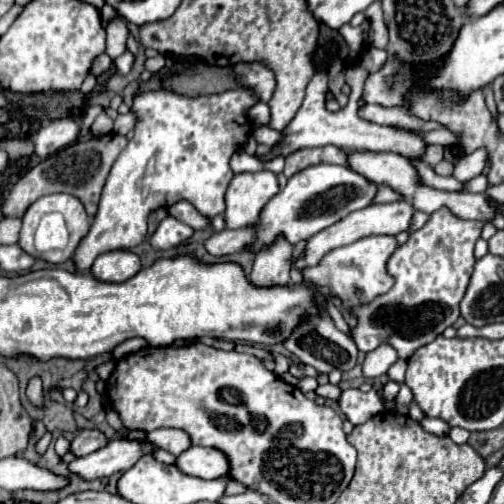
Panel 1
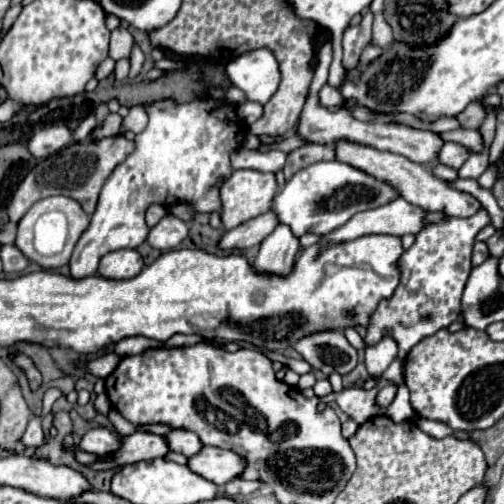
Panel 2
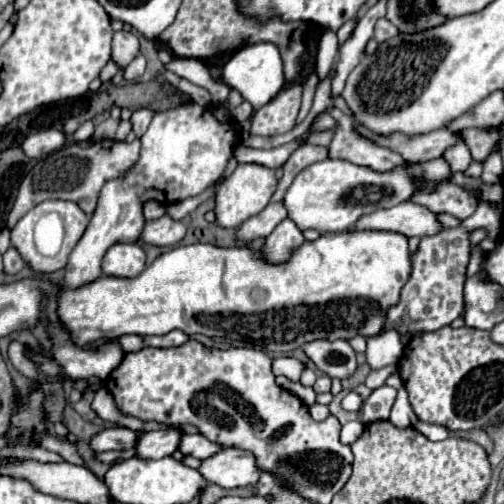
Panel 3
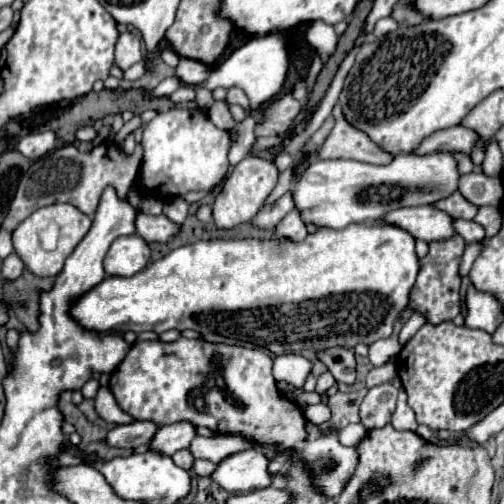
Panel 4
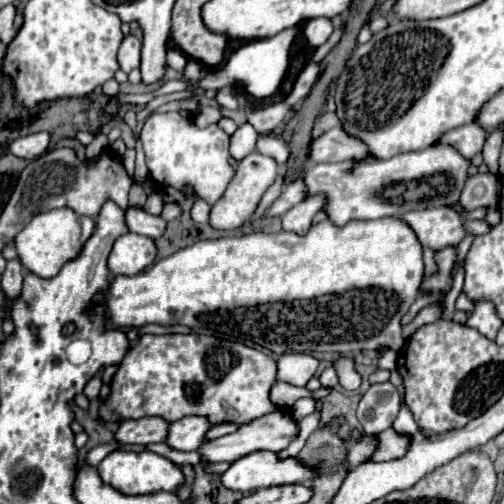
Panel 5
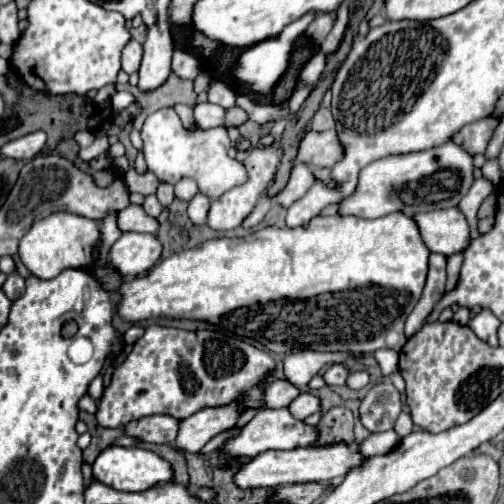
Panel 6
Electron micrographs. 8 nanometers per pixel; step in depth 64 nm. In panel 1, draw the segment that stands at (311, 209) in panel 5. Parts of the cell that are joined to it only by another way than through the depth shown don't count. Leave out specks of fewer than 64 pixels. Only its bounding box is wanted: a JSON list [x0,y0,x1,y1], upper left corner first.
[250,236,294,286]

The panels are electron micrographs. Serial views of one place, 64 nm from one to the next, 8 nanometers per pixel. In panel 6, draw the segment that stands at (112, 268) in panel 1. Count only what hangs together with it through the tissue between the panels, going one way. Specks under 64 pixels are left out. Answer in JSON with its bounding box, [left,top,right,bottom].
[110,232,162,278]

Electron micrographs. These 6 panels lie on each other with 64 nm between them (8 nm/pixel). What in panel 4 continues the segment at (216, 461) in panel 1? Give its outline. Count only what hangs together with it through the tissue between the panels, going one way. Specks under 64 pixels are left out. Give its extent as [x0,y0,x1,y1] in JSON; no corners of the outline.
[212,450,276,492]

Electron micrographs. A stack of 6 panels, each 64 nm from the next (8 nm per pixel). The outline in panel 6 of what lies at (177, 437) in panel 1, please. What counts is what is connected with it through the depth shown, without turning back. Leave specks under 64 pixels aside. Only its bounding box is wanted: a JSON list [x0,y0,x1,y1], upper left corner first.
[224,408,318,456]

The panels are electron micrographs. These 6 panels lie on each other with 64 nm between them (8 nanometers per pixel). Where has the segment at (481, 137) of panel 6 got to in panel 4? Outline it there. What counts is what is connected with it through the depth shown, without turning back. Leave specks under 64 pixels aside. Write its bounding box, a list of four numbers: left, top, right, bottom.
[416,126,480,156]

